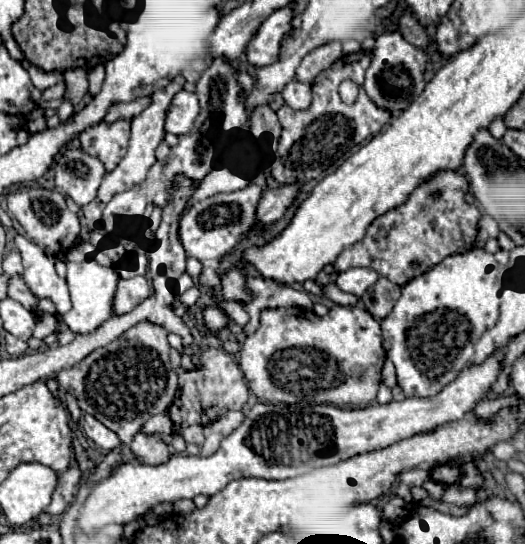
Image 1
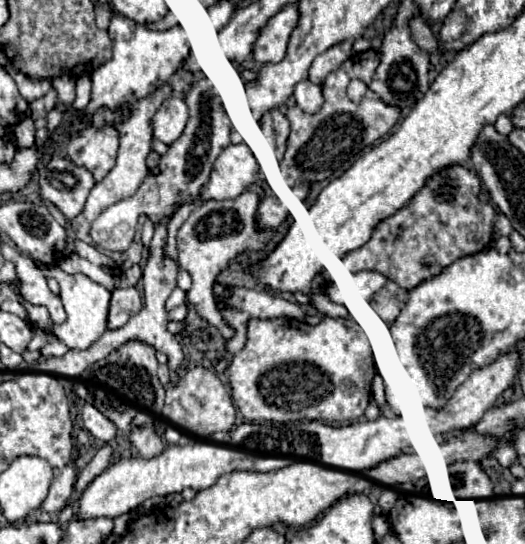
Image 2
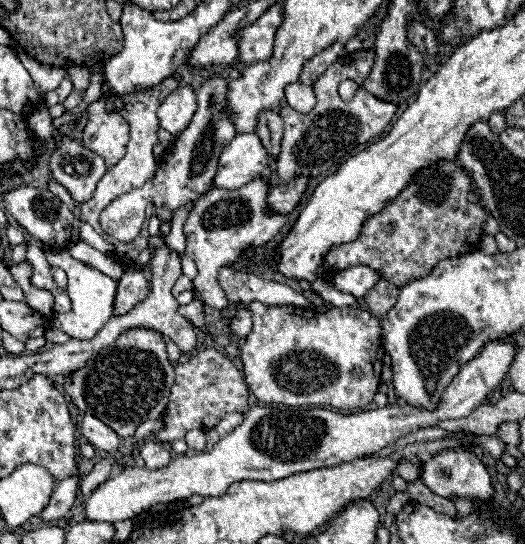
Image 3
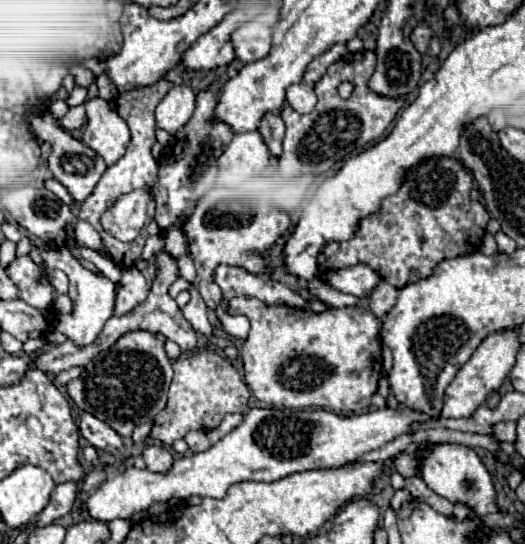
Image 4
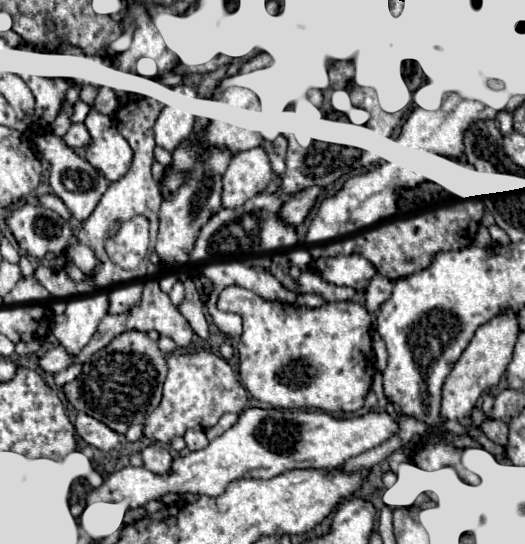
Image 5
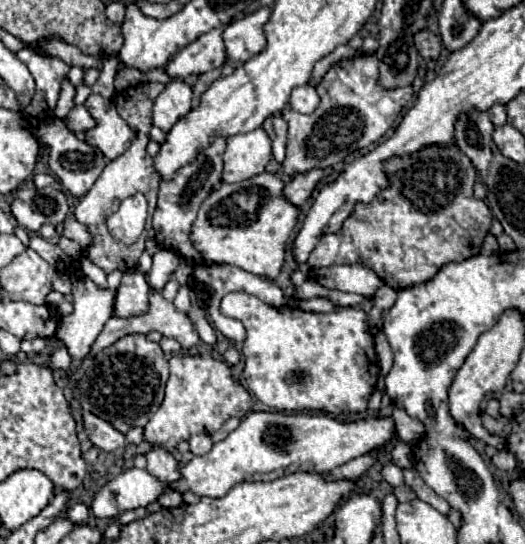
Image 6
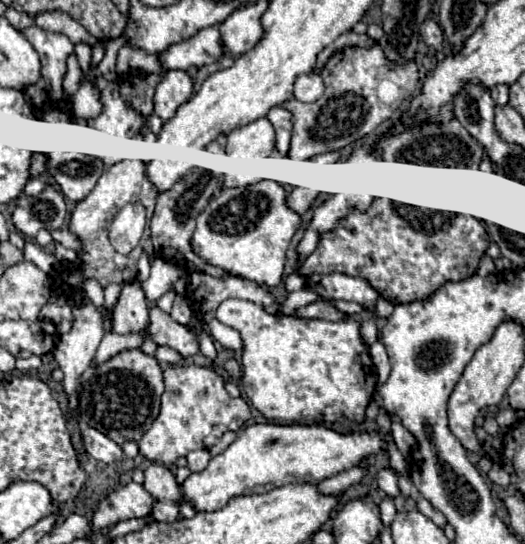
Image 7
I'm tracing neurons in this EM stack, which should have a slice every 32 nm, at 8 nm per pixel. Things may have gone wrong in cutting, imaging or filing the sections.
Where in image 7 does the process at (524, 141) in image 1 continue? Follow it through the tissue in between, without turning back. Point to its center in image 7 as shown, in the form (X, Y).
(510, 122)

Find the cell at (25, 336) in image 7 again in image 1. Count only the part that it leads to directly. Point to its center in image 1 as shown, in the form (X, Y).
(18, 322)

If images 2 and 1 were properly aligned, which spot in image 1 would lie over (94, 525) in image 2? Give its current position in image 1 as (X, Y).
(99, 530)

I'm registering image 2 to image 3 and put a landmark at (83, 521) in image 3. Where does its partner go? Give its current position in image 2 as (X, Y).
(79, 515)

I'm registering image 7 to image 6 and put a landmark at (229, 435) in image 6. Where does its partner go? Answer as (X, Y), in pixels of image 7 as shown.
(226, 448)

